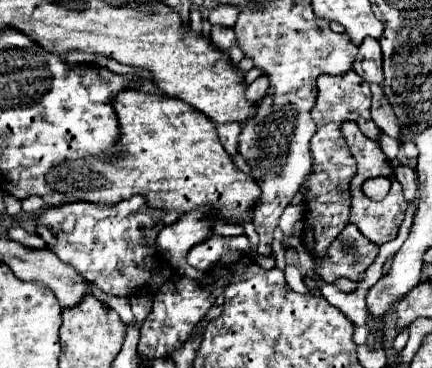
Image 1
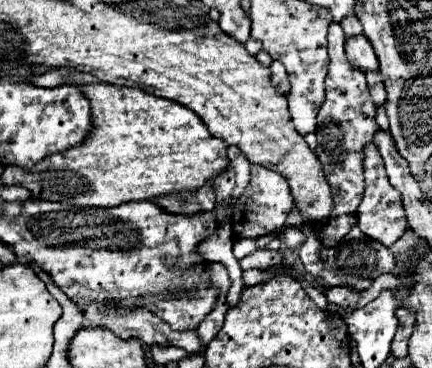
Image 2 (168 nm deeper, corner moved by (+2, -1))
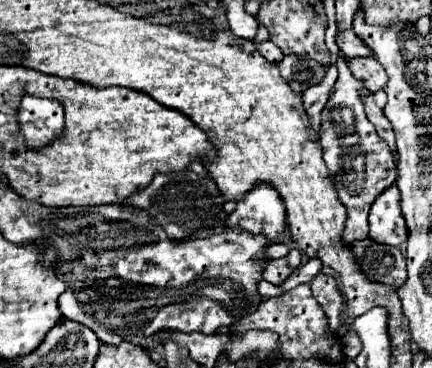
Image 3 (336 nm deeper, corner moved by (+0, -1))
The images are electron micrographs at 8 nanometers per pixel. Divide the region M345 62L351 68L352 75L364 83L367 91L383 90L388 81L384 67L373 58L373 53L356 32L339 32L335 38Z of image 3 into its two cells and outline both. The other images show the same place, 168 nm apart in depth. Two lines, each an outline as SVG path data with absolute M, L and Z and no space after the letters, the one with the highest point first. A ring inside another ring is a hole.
M353 30L339 32L335 41L342 55L348 57L373 57L372 50Z
M343 55L352 75L364 83L367 91L383 90L388 81L384 67L373 57L348 57Z

